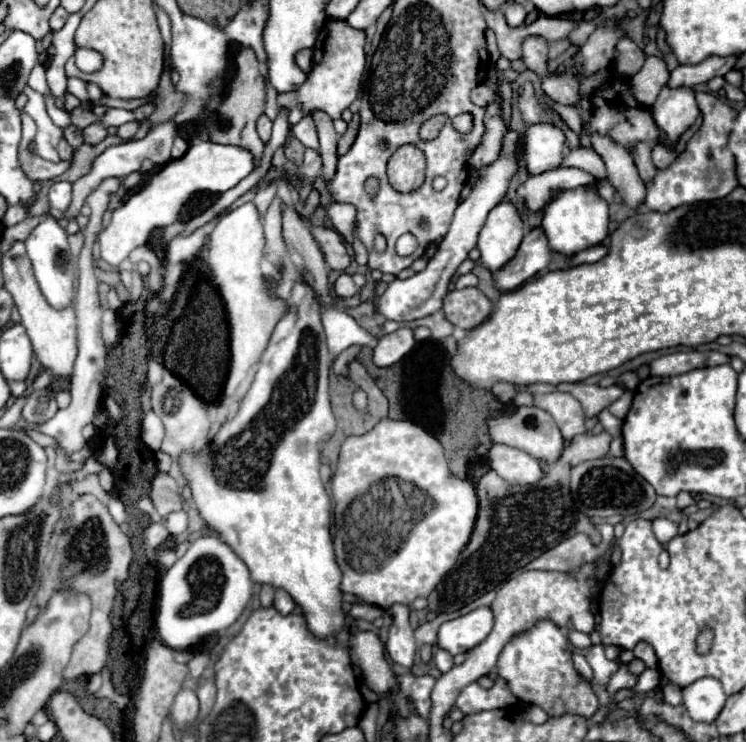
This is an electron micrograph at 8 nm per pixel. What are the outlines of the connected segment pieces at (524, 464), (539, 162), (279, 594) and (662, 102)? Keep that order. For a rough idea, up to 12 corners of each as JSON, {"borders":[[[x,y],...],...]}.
{"borders":[[[507,445],[489,449],[489,465],[513,485],[545,475],[537,459]],[[551,123],[529,125],[521,151],[529,175],[557,169],[565,135]],[[275,591],[275,607],[281,615],[289,615],[295,601],[289,593]],[[663,87],[651,107],[671,143],[695,125],[695,89]]]}

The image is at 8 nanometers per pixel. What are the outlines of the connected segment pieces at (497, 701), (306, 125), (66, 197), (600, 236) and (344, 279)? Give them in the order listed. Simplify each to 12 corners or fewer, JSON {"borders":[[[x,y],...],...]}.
{"borders":[[[503,679],[491,689],[469,683],[455,705],[463,713],[517,705]],[[311,117],[301,119],[295,135],[305,147],[319,151],[319,139]],[[53,183],[49,203],[65,211],[71,203],[71,183]],[[589,187],[543,209],[549,247],[567,257],[609,235],[609,209]],[[339,275],[335,281],[337,297],[357,295],[351,275]]]}

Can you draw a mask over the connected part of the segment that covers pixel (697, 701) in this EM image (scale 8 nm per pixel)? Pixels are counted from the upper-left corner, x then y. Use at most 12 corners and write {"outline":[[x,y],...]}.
{"outline":[[703,677],[683,689],[693,721],[713,723],[727,695]]}

